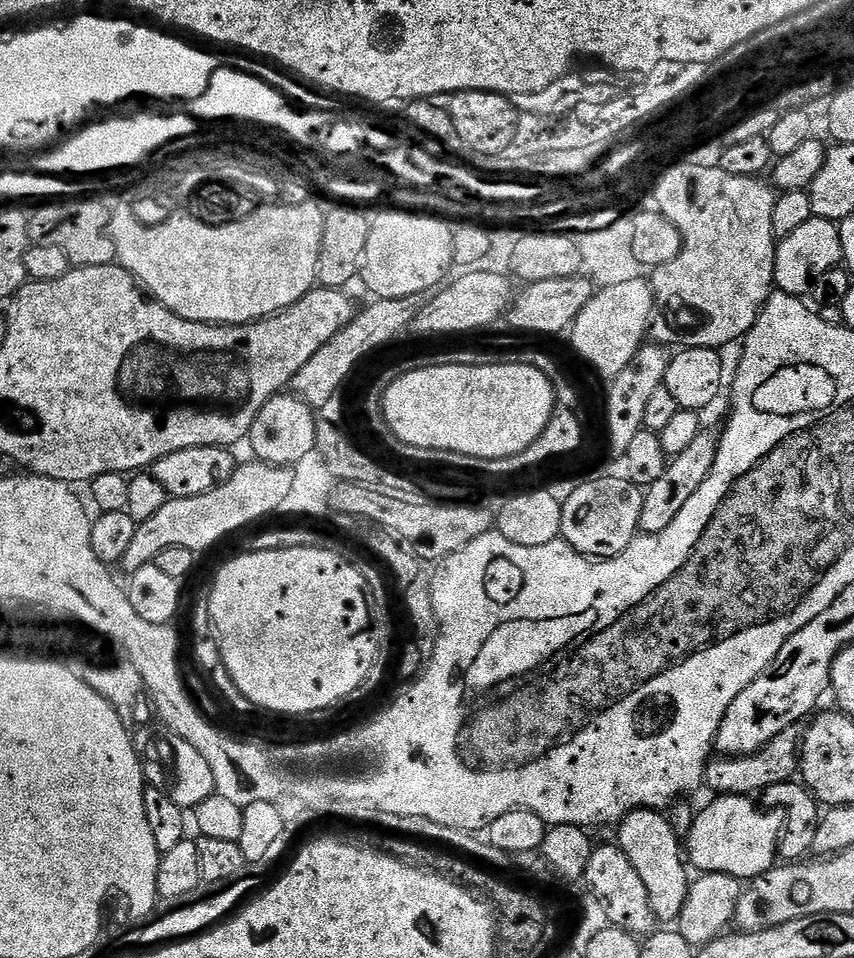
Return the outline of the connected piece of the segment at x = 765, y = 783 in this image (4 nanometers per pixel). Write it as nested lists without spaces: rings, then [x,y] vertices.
[[[799,727],[787,728],[778,734],[762,750],[749,756],[725,756],[709,759],[708,769],[704,772],[704,784],[713,788],[713,793],[721,796],[751,796],[763,794],[770,786],[786,782],[797,775],[800,767],[800,746],[802,732]]]

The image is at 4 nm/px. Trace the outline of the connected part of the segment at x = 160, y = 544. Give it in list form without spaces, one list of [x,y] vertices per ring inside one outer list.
[[[253,459],[251,463],[241,463],[225,484],[198,498],[168,499],[166,506],[162,506],[154,518],[146,518],[146,522],[137,524],[134,540],[122,561],[125,573],[130,574],[153,563],[158,554],[162,554],[162,550],[174,546],[186,546],[186,550],[204,554],[207,548],[214,547],[223,536],[278,511],[282,506],[284,508],[293,489],[294,472],[264,460]]]

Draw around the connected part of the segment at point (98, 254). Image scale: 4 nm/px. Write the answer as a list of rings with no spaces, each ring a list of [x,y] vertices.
[[[68,198],[63,202],[48,202],[45,208],[31,213],[28,222],[28,238],[33,245],[62,250],[73,265],[114,264],[114,251],[105,235],[108,215],[98,198]]]

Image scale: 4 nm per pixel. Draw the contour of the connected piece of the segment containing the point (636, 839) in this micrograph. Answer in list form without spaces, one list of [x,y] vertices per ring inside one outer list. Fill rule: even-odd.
[[[637,808],[619,821],[618,829],[618,846],[626,854],[626,858],[630,858],[634,870],[638,870],[646,886],[646,894],[650,894],[650,906],[657,921],[675,922],[686,903],[690,868],[682,851],[681,837],[676,836],[669,817],[663,811],[654,808]]]

